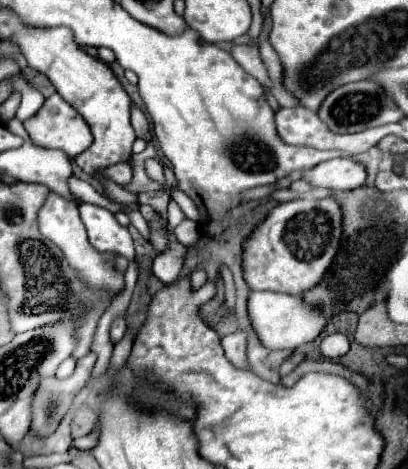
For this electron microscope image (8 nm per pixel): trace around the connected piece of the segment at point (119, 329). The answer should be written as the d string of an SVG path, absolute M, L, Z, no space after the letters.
M124 316L114 318L114 320L112 320L112 326L110 326L110 338L112 338L114 342L118 342L118 340L124 336L124 332L126 332L126 318L124 318Z

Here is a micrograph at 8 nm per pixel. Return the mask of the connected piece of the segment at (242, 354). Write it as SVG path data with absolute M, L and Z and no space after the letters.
M242 332L224 336L222 348L224 348L224 356L228 358L228 362L246 370L246 336Z

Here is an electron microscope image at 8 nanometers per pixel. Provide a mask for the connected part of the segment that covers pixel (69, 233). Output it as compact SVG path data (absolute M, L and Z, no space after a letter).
M50 192L44 206L38 212L38 226L46 238L50 238L54 244L58 244L58 248L66 254L70 266L80 274L80 278L86 282L86 286L104 288L114 294L122 292L124 276L112 268L114 254L102 254L96 248L92 248L92 244L88 242L88 234L84 230L84 224L80 220L80 214L78 214L78 206L74 206L72 202L64 200L62 196Z

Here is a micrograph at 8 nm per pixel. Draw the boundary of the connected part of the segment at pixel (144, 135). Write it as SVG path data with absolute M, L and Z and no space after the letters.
M132 106L132 126L134 126L134 132L136 132L136 136L138 138L142 138L142 140L146 140L146 142L150 142L150 126L148 126L148 120L146 120L146 116L136 108L136 106Z

